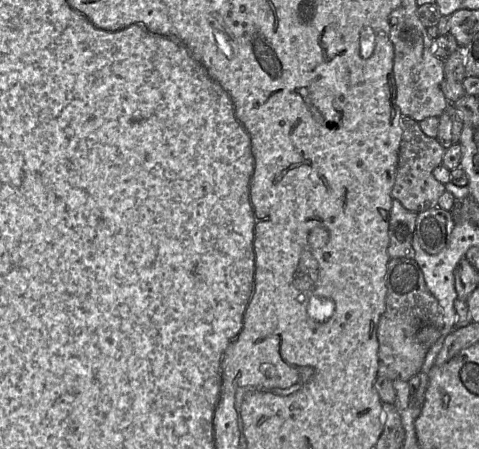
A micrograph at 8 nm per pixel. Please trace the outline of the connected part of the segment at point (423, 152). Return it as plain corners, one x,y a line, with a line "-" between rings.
401,116
400,126
401,143
392,198
398,200
407,210
419,214
437,207
439,198
446,191
444,184
434,177
434,170
442,164
446,149
436,138
425,135
419,123
411,117

